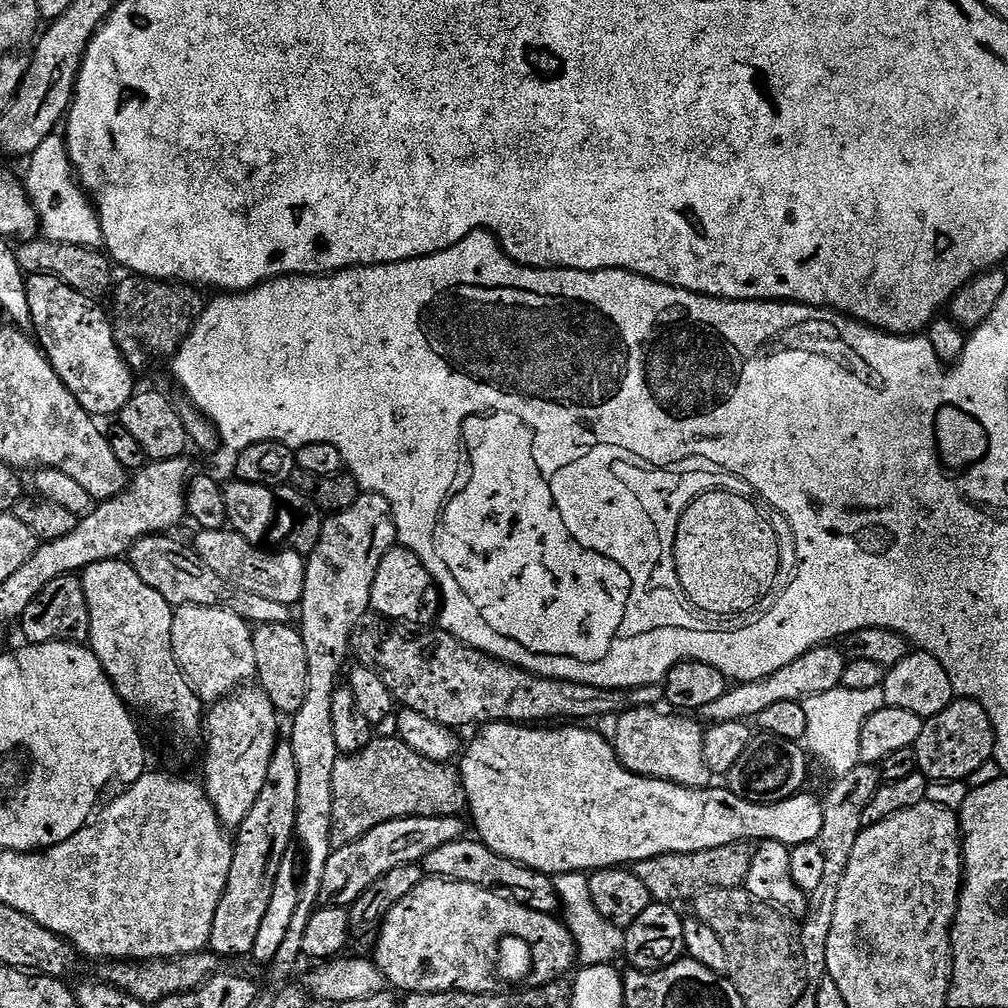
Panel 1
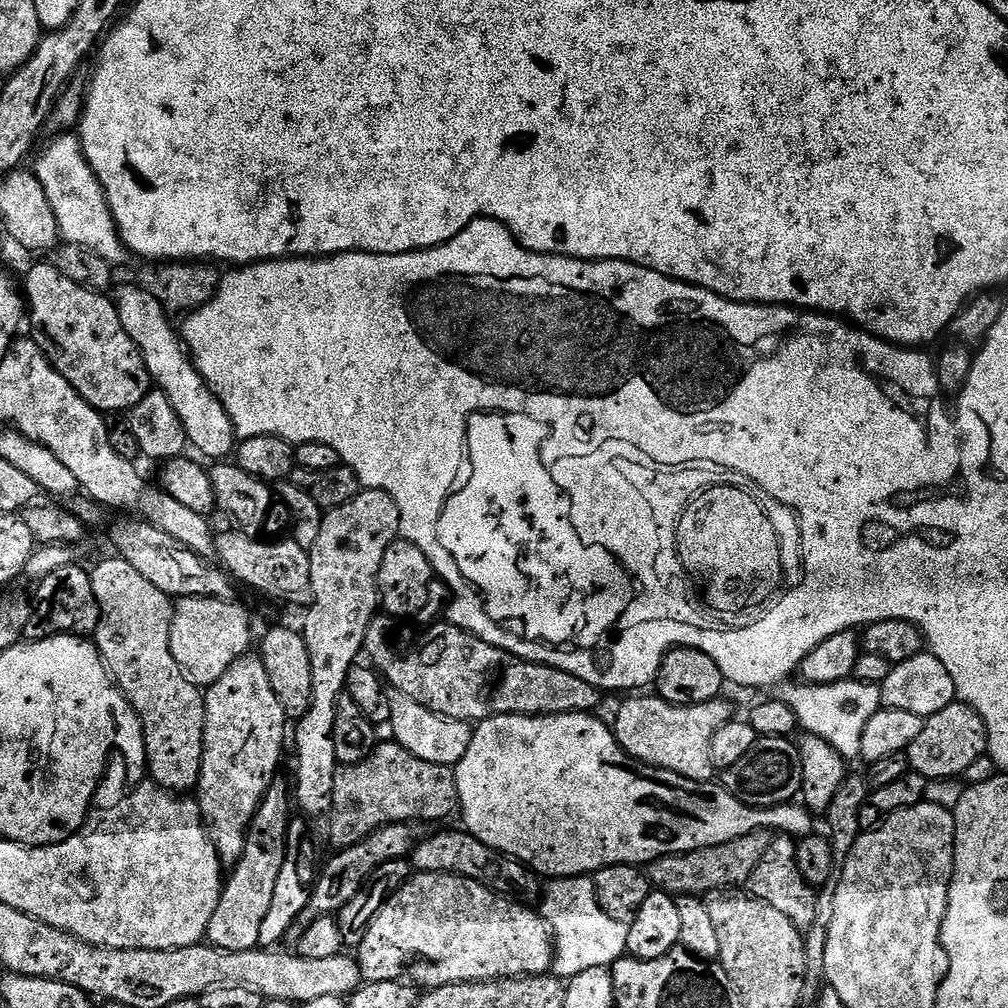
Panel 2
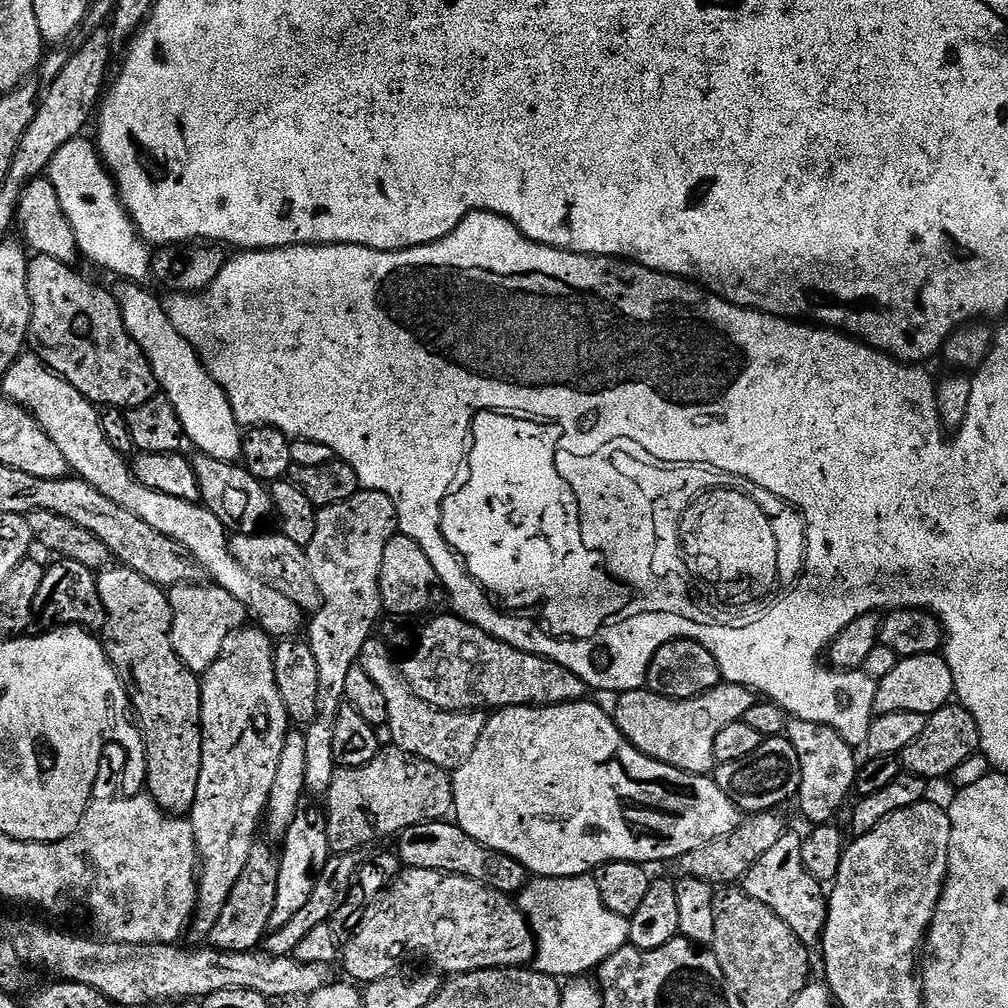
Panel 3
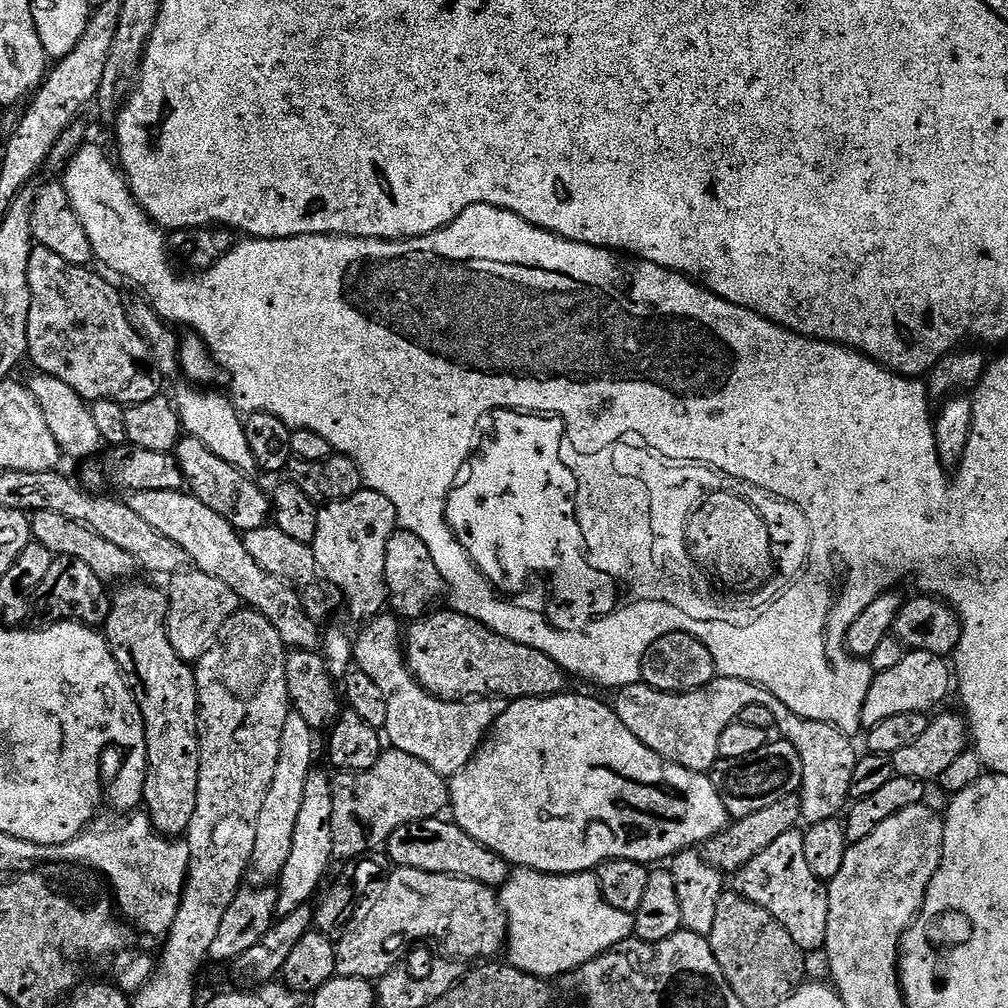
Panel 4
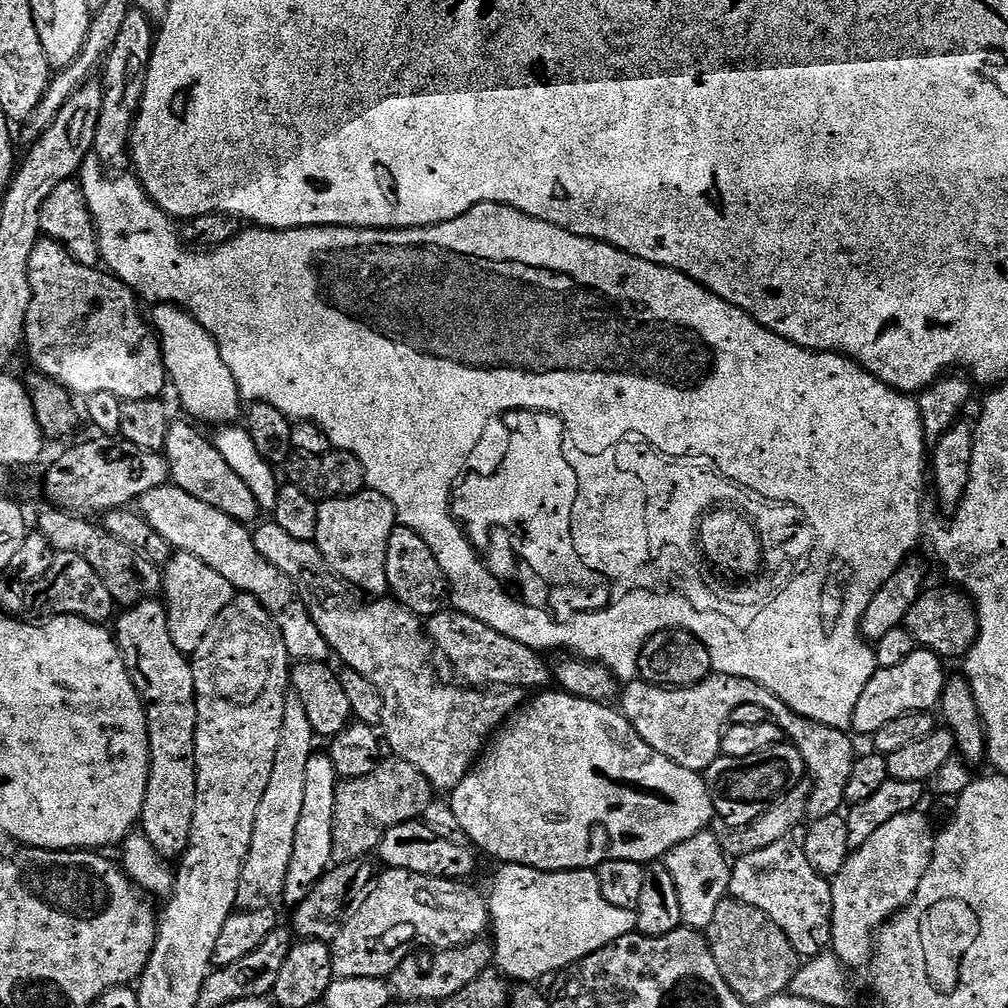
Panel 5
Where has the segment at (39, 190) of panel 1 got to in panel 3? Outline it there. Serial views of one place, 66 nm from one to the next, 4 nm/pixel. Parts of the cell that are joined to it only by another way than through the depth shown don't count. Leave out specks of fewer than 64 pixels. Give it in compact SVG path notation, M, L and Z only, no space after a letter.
M78 135L66 142L66 146L62 146L58 154L54 154L46 173L47 180L58 192L58 202L62 204L62 210L74 230L79 255L93 260L98 267L113 272L116 278L147 281L153 253L120 201L116 181L106 171L97 145L91 139L84 139L83 135Z

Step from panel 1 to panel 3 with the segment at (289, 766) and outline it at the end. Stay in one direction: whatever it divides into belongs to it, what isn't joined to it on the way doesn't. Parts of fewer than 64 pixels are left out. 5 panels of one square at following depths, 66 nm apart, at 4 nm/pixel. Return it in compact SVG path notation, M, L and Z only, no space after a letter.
M264 842L257 843L246 862L246 870L242 870L242 878L230 890L230 898L226 898L226 906L222 906L218 922L214 922L214 930L210 930L207 943L211 947L220 952L250 952L261 947L270 931L268 923L274 910L274 894L278 894L279 869L277 853L272 853Z

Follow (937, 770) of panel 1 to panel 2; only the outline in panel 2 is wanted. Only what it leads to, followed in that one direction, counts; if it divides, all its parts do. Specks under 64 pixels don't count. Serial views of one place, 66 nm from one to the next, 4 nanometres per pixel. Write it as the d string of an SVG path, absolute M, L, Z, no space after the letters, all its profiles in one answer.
M953 702L946 710L938 710L938 714L925 719L922 734L914 738L907 754L911 771L922 774L929 782L948 782L963 777L965 770L987 750L988 731L980 715L968 704Z

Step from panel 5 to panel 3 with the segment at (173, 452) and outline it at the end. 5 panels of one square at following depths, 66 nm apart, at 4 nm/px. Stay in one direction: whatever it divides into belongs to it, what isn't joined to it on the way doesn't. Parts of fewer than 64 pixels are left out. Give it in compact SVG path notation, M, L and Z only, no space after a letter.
M201 454L193 455L191 462L194 466L194 474L198 474L203 507L210 509L229 533L241 536L253 535L259 529L256 527L267 518L268 512L270 516L273 511L269 489L261 480L251 476L239 463L216 461Z

